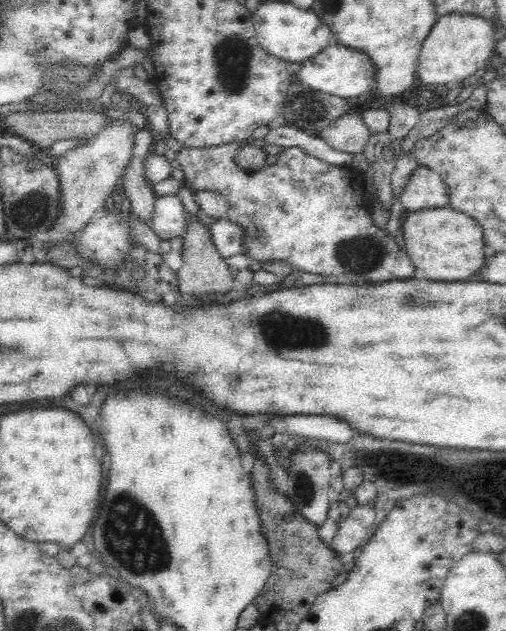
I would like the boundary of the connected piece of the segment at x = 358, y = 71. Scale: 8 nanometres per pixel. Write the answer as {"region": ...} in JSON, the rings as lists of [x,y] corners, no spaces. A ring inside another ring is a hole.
{"region":[[[333,42],[312,59],[302,62],[295,77],[313,90],[346,99],[360,97],[374,87],[376,68],[363,51]]]}

